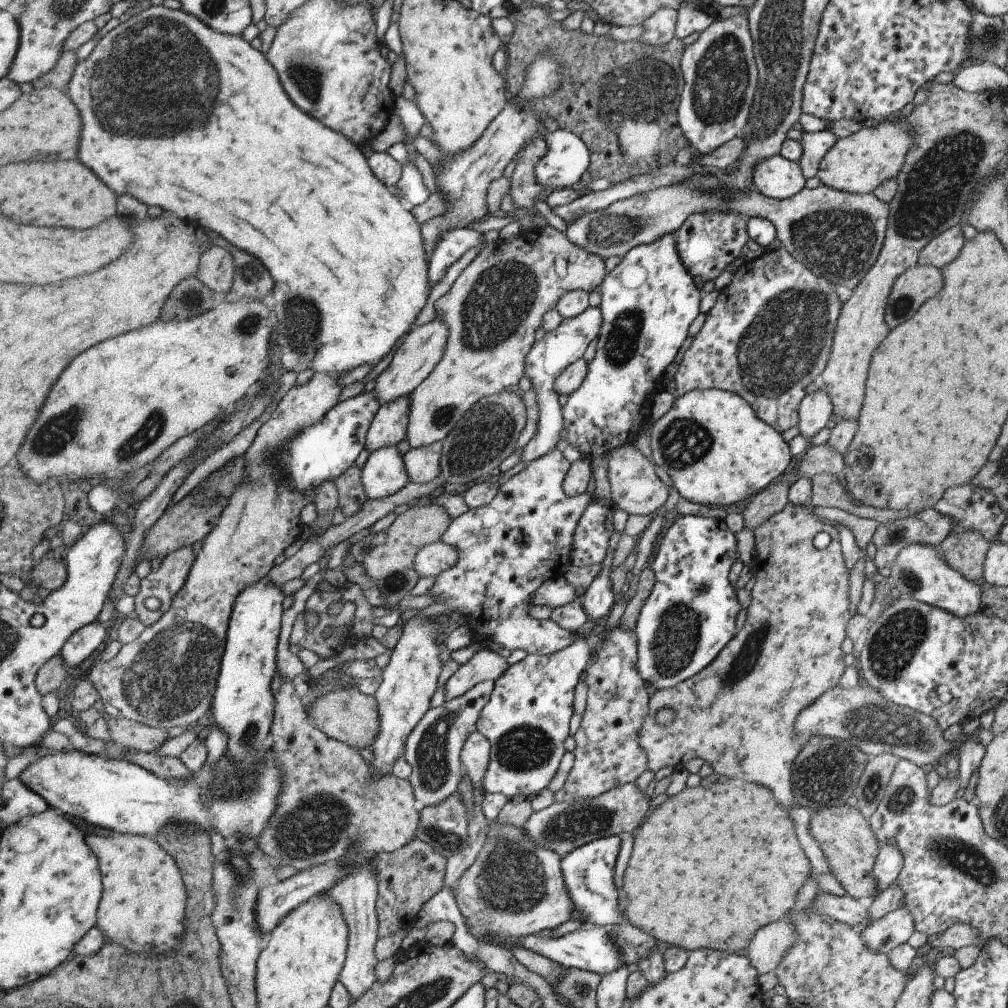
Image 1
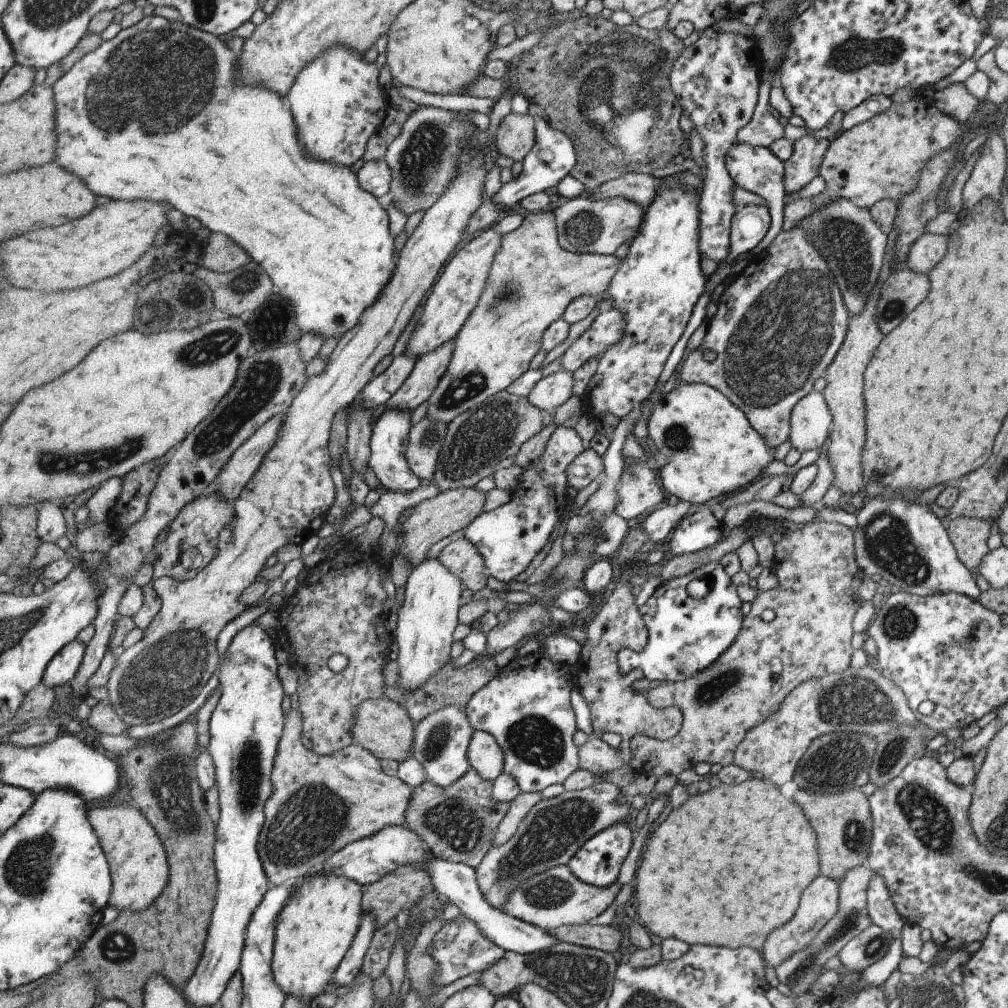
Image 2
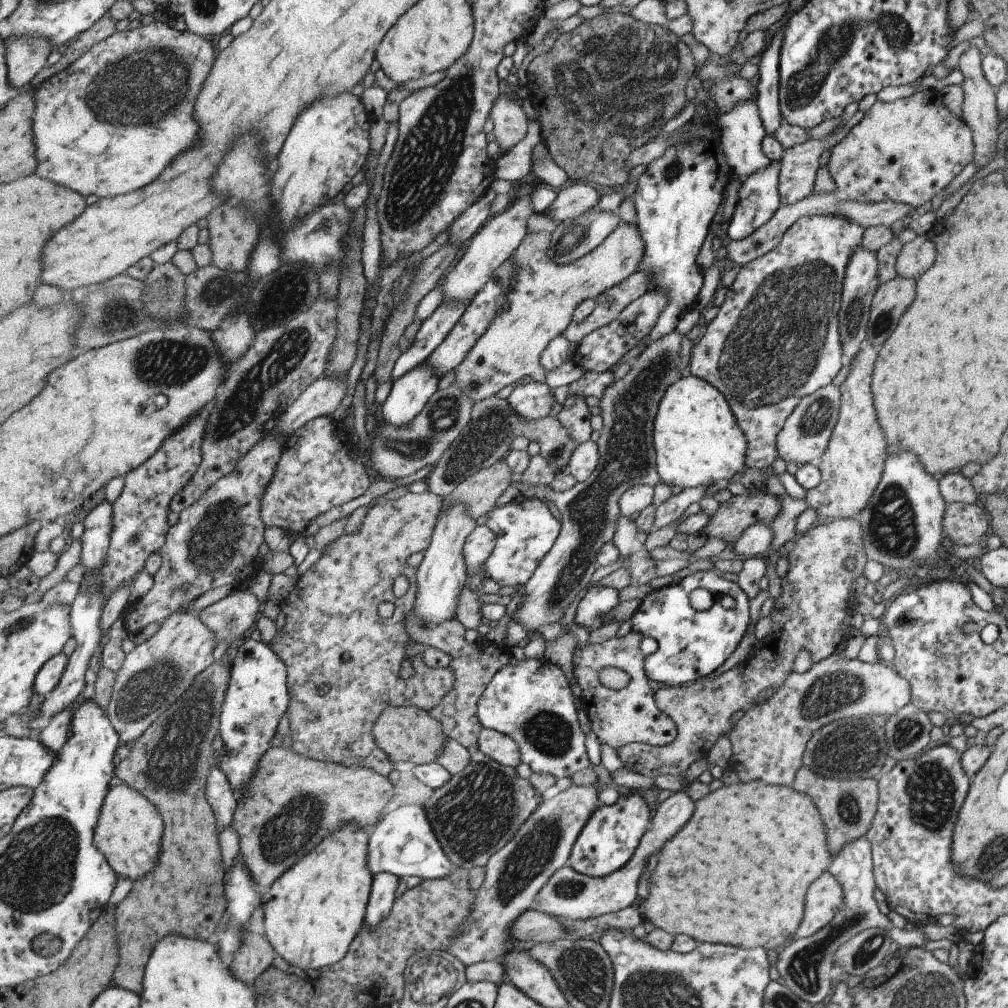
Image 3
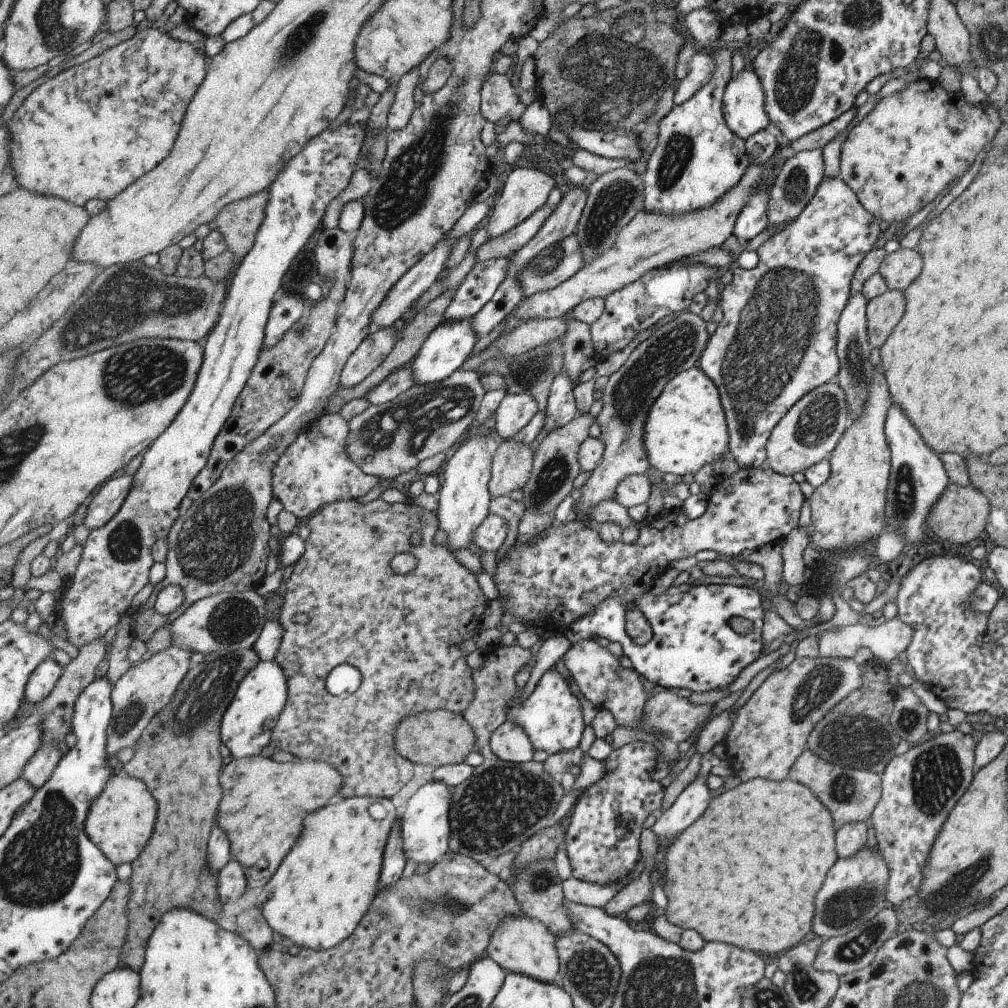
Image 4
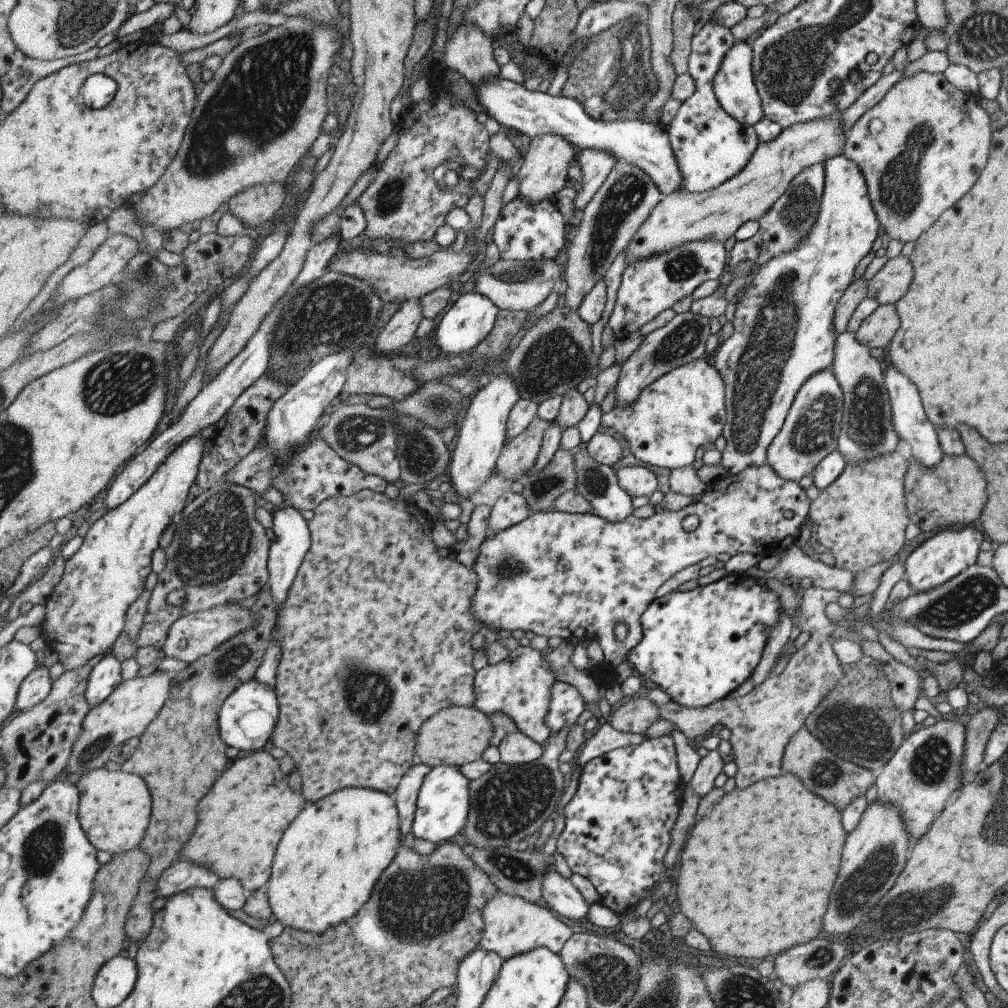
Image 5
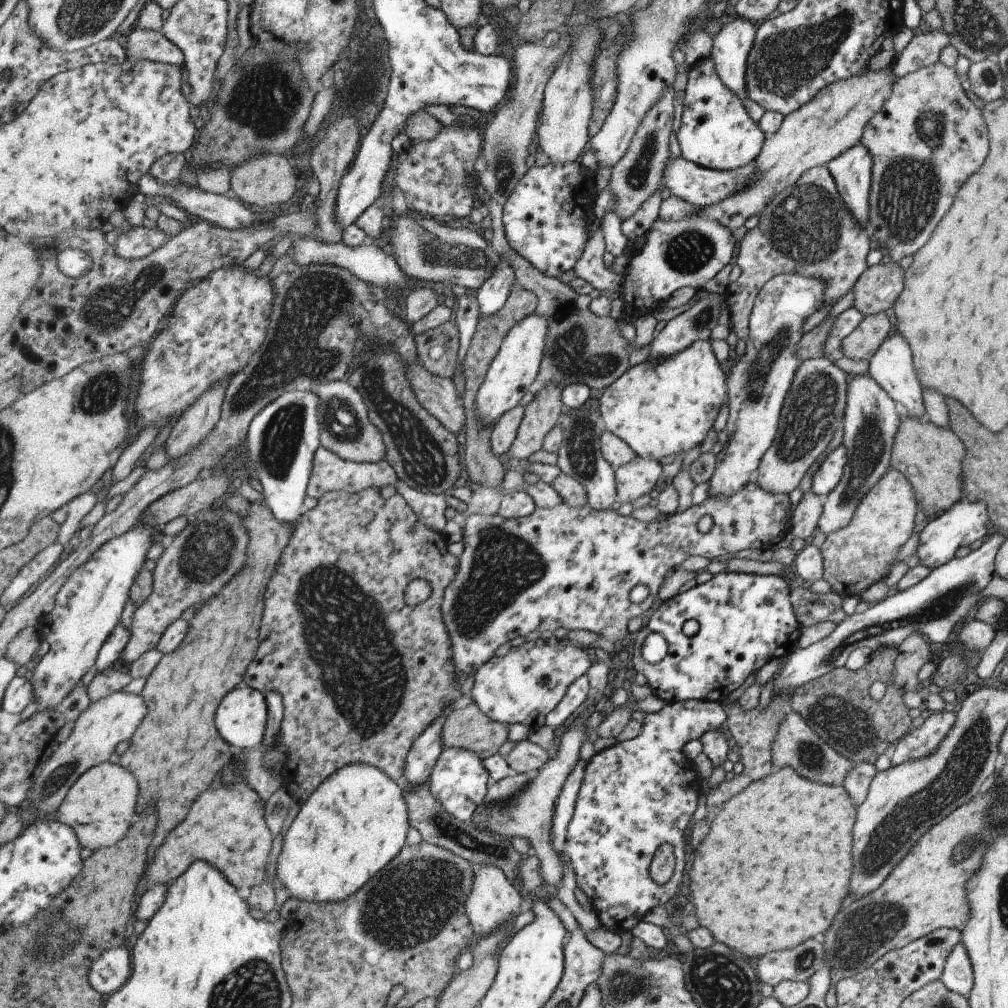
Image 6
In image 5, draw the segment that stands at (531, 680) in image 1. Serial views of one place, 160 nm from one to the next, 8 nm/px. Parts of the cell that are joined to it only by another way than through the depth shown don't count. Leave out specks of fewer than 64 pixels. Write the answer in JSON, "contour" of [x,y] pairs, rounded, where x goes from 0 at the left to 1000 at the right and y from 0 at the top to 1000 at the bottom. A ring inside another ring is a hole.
{"contour":[[[553,676],[549,680],[543,718],[548,722],[548,726],[559,723],[568,724],[572,712],[581,702],[582,698],[570,681]]]}

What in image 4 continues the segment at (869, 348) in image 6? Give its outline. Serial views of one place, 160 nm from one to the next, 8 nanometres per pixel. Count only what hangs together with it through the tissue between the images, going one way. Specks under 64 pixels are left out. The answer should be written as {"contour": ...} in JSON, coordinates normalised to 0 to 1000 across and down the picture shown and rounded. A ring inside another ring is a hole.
{"contour":[[[880,287],[876,292],[859,300],[859,330],[866,344],[873,344],[884,331],[897,309],[895,289]]]}

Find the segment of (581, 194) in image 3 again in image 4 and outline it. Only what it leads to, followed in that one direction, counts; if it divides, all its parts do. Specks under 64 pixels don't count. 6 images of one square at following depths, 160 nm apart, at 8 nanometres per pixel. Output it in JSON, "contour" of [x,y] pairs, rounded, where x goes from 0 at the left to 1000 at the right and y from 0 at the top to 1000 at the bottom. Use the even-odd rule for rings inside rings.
{"contour":[[[541,203],[529,214],[519,219],[517,223],[513,223],[510,227],[507,227],[505,231],[489,235],[482,239],[473,247],[470,262],[476,261],[477,259],[484,259],[488,256],[511,253],[528,236],[531,236],[535,227],[546,216],[552,206],[553,204],[548,206],[547,204]]]}

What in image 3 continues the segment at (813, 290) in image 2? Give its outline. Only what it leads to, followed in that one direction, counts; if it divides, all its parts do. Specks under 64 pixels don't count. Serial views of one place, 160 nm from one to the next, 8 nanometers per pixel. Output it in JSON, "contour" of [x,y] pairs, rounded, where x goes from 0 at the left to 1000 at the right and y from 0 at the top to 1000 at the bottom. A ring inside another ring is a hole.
{"contour":[[[799,213],[786,220],[769,246],[732,265],[729,277],[722,284],[718,298],[712,305],[710,313],[700,323],[696,334],[687,345],[684,360],[682,361],[682,370],[686,370],[707,381],[715,389],[717,395],[720,396],[729,416],[729,421],[735,428],[735,431],[737,431],[740,438],[738,462],[743,465],[756,465],[757,463],[764,462],[765,458],[771,454],[771,445],[768,438],[770,431],[777,423],[777,418],[785,411],[789,403],[793,401],[794,395],[809,389],[809,387],[815,383],[821,382],[839,358],[835,351],[835,343],[831,330],[831,310],[833,292],[835,291],[835,278],[837,277],[837,270],[842,255],[847,246],[853,244],[853,238],[858,227],[834,213]]]}

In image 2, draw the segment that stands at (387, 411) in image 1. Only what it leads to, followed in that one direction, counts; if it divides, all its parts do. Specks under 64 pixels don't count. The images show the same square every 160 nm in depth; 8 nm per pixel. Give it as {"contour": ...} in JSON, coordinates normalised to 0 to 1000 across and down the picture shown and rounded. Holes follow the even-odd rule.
{"contour":[[[453,333],[446,338],[440,339],[435,346],[420,352],[412,362],[408,373],[396,386],[390,395],[381,403],[379,408],[388,404],[409,408],[418,399],[426,398],[429,391],[435,386],[436,378],[445,367],[451,346]]]}

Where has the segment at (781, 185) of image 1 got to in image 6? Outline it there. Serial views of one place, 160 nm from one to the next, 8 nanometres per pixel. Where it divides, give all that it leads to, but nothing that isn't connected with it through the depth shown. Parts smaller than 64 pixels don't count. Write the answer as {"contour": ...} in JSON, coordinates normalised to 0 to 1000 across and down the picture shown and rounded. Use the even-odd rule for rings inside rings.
{"contour":[[[721,15],[719,22],[715,25],[712,32],[706,35],[706,43],[703,58],[707,60],[708,66],[711,69],[712,76],[723,89],[731,94],[737,101],[744,116],[751,122],[758,112],[757,106],[742,97],[740,89],[739,69],[740,58],[743,56],[745,45],[747,44],[749,27],[746,22],[736,19],[730,15]]]}

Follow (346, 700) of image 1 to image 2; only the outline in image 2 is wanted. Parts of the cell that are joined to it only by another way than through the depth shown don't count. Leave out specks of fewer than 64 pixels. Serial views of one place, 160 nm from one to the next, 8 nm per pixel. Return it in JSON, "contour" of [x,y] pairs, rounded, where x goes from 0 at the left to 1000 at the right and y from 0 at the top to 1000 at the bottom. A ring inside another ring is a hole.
{"contour":[[[383,692],[368,693],[355,704],[351,729],[354,738],[367,744],[375,753],[392,754],[397,758],[411,750],[413,718],[398,698]]]}

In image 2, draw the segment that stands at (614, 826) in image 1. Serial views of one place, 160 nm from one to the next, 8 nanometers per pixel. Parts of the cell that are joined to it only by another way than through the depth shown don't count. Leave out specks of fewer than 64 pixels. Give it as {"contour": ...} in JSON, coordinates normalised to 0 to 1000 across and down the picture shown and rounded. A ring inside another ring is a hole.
{"contour":[[[597,776],[575,785],[560,785],[552,791],[535,795],[519,813],[513,825],[501,837],[487,840],[486,846],[479,852],[478,857],[471,861],[474,864],[474,876],[477,879],[477,885],[485,897],[496,904],[501,904],[506,890],[519,876],[537,867],[537,865],[557,858],[564,858],[565,853],[585,831],[610,816],[616,814],[621,816],[624,803],[627,803],[625,793],[621,792],[623,794],[616,799],[612,798],[612,790],[614,790],[614,782],[611,779]]]}

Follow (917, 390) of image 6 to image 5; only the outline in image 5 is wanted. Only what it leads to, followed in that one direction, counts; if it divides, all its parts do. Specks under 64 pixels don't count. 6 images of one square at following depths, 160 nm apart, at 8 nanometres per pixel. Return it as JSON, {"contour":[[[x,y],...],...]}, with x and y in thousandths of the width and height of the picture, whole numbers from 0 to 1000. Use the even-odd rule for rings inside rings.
{"contour":[[[876,357],[875,370],[885,411],[885,422],[893,437],[896,437],[896,438],[902,441],[902,454],[906,453],[917,463],[929,461],[934,456],[936,448],[929,434],[928,423],[922,419],[914,403],[914,399],[912,399],[910,385],[906,383],[906,379],[902,379],[902,377],[896,373],[896,370],[885,359],[877,359]]]}

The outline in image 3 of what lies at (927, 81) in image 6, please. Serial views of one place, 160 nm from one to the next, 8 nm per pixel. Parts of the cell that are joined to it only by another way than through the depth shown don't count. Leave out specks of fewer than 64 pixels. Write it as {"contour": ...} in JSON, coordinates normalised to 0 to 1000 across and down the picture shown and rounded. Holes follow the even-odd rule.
{"contour":[[[916,88],[906,91],[904,94],[888,98],[884,101],[875,101],[871,98],[858,111],[854,111],[854,118],[836,135],[836,138],[825,145],[823,148],[823,156],[821,157],[821,168],[829,189],[842,199],[854,202],[873,201],[876,199],[886,199],[901,202],[904,205],[914,204],[920,198],[923,198],[930,190],[936,188],[959,163],[964,161],[966,155],[966,141],[964,140],[964,131],[962,125],[945,113],[935,100],[935,93],[929,89]]]}

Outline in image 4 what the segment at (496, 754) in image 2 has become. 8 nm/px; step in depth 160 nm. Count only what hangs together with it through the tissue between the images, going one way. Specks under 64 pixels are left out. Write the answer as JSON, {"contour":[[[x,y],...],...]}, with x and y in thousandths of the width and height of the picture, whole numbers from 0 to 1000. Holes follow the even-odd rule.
{"contour":[[[503,715],[488,728],[487,742],[500,755],[521,758],[529,754],[531,741],[523,725],[513,715]]]}

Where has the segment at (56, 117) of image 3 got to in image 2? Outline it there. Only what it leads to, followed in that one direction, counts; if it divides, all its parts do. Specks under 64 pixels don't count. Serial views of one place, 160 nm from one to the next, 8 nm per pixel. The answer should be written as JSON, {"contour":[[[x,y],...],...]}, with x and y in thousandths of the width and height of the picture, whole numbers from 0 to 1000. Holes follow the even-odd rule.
{"contour":[[[156,14],[143,17],[135,25],[120,30],[114,38],[104,41],[96,50],[86,54],[59,81],[54,83],[57,105],[57,157],[55,159],[59,165],[68,169],[76,177],[82,177],[82,181],[88,185],[92,192],[114,196],[114,198],[140,198],[144,194],[152,198],[162,198],[168,204],[178,206],[186,214],[193,212],[193,216],[197,216],[205,226],[213,230],[229,232],[233,240],[239,240],[239,244],[245,244],[245,248],[249,248],[249,256],[265,268],[273,284],[277,284],[279,292],[287,294],[290,301],[293,300],[295,319],[300,329],[309,327],[317,329],[322,336],[331,332],[336,333],[335,337],[337,337],[356,319],[356,316],[359,316],[363,308],[377,297],[384,280],[390,274],[392,236],[386,230],[386,214],[380,208],[380,204],[374,200],[374,196],[356,185],[356,179],[350,173],[350,169],[334,163],[311,161],[303,157],[301,149],[297,147],[295,125],[281,97],[259,85],[237,85],[231,79],[231,69],[235,63],[233,60],[235,60],[235,54],[229,48],[225,48],[223,38],[194,29],[181,20],[168,22],[162,17],[156,17]]]}

